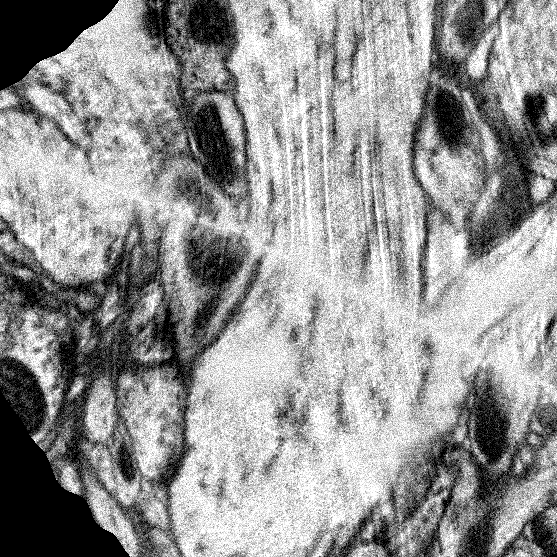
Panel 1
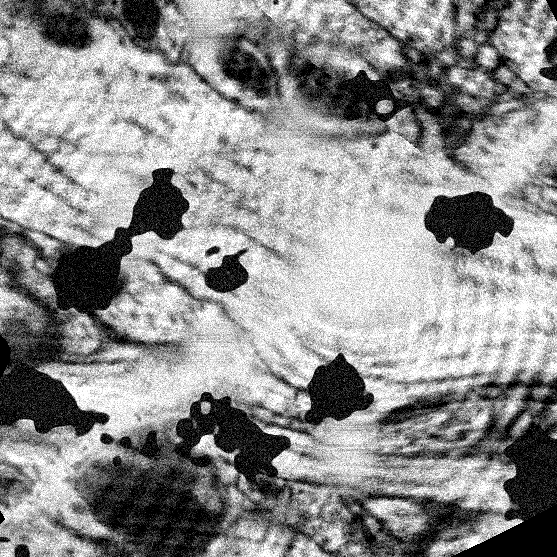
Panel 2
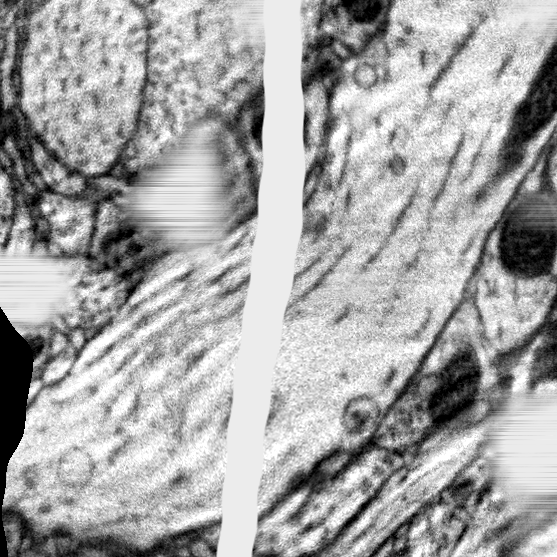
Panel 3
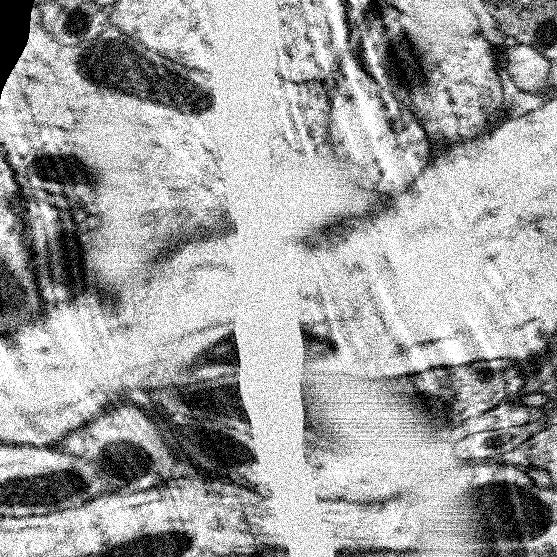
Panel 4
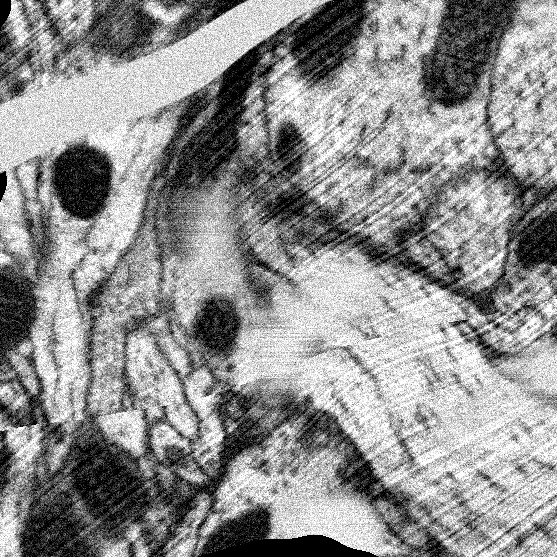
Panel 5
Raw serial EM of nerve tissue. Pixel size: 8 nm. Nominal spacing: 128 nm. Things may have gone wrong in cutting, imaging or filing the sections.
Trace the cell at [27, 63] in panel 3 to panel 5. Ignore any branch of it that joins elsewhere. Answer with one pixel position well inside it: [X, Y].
[552, 112]

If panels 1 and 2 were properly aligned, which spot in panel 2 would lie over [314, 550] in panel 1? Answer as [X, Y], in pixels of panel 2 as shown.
[518, 346]

